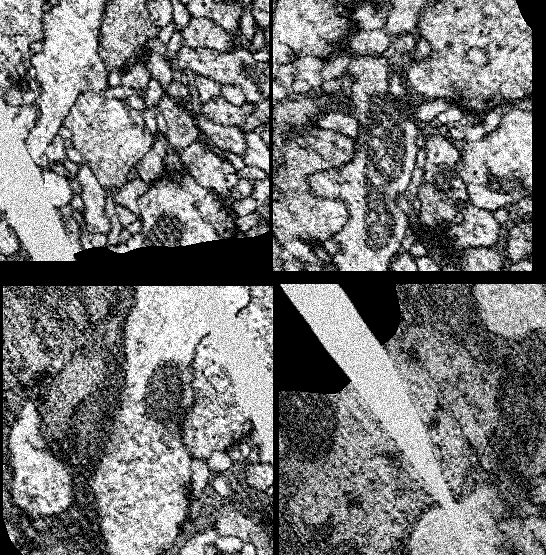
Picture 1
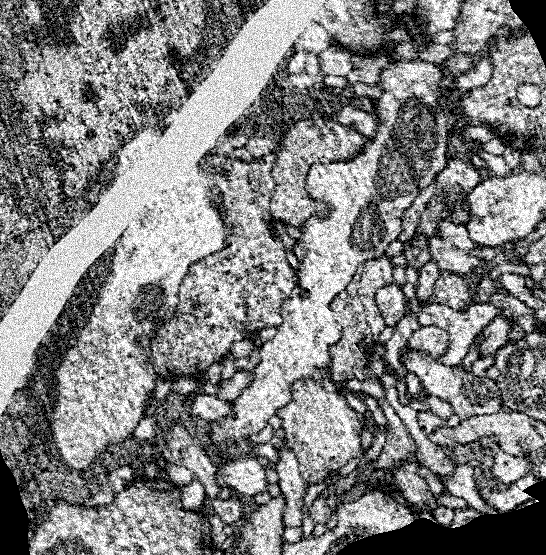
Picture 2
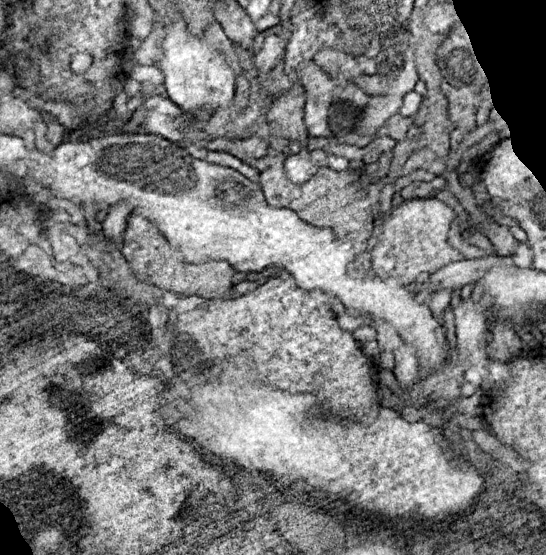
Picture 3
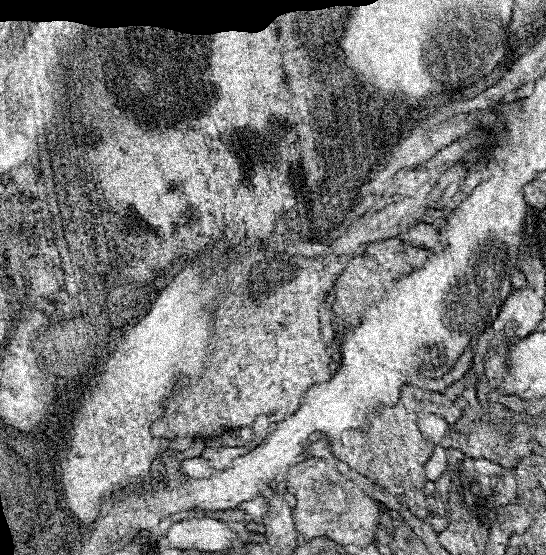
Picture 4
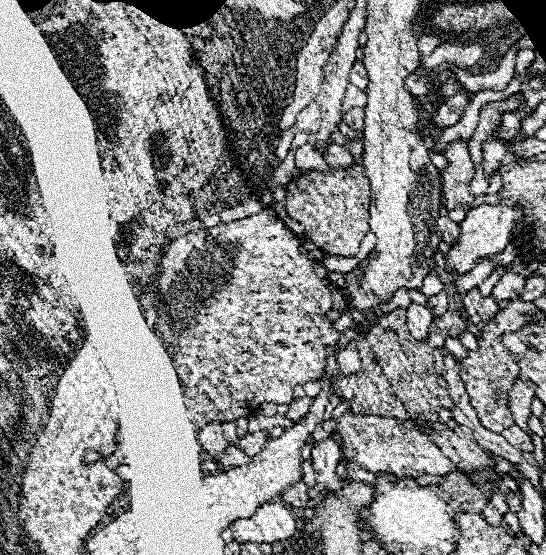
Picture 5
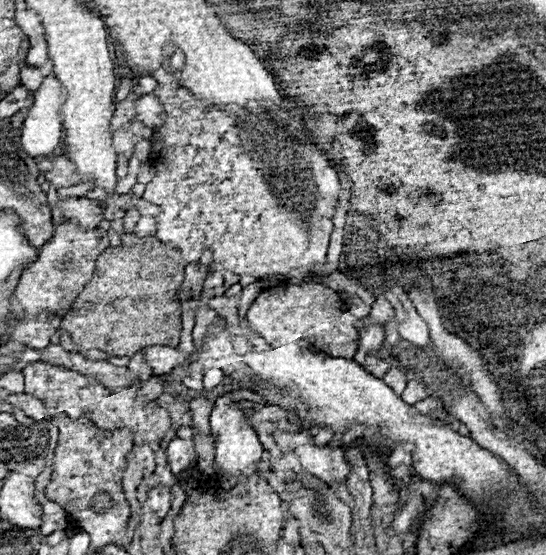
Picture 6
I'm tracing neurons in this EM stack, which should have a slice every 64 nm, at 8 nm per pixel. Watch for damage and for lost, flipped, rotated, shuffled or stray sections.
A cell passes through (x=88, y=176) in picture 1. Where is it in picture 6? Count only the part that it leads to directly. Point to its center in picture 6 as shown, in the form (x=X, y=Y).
(x=88, y=212)

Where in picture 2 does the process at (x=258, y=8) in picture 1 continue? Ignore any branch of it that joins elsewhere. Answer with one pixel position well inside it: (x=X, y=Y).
(x=495, y=336)

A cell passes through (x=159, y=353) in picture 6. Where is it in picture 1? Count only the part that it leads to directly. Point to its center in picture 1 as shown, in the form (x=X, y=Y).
(x=160, y=8)

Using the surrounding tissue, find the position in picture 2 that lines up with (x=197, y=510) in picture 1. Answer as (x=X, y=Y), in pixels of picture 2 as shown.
(x=153, y=427)

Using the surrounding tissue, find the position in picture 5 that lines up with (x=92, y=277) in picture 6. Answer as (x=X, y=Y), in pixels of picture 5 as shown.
(x=380, y=413)

